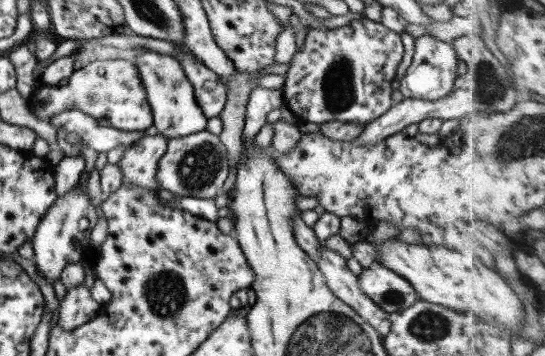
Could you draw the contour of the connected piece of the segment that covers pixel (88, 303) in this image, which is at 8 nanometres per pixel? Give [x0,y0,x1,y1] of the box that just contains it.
[58,284,103,331]

